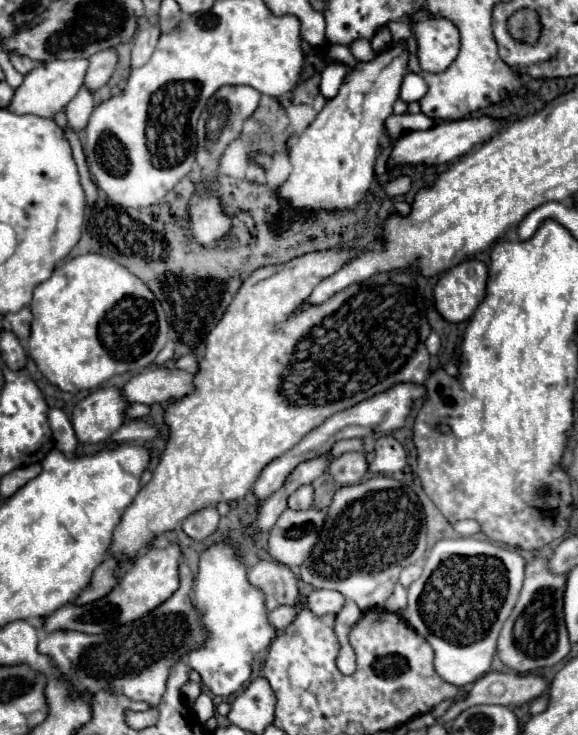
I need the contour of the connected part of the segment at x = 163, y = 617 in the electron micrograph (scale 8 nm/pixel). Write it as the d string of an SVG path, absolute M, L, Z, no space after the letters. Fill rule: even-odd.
M180 564L180 588L160 608L152 610L144 618L140 618L140 620L136 620L136 622L132 622L128 626L120 626L120 628L116 628L112 632L104 632L104 634L96 634L96 636L82 634L82 632L52 632L44 640L40 640L38 650L42 654L52 656L56 660L58 668L62 670L62 674L78 690L98 692L98 690L116 688L118 692L124 692L128 698L144 700L152 708L156 708L160 704L160 698L162 698L164 690L166 690L166 678L168 678L170 666L178 658L184 658L192 648L200 646L202 640L204 640L204 630L200 626L198 612L192 608L190 594L192 594L192 572L190 572L190 568L186 564Z

